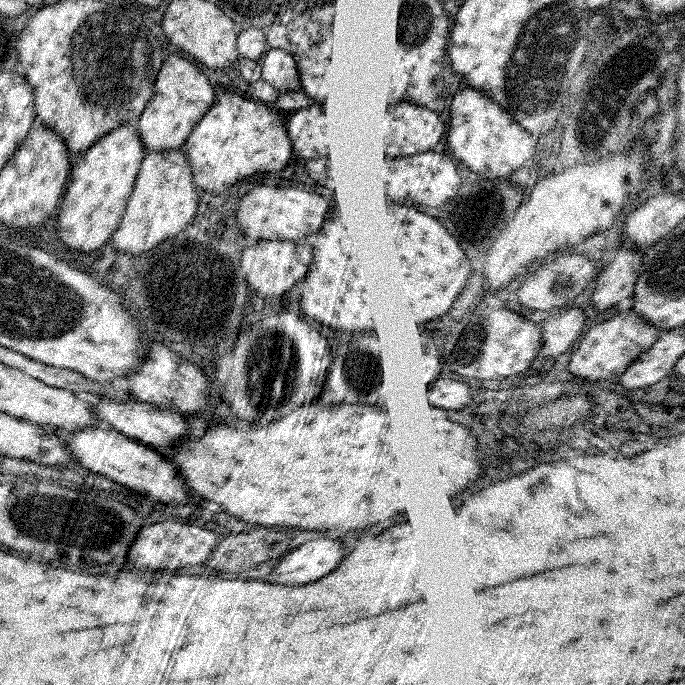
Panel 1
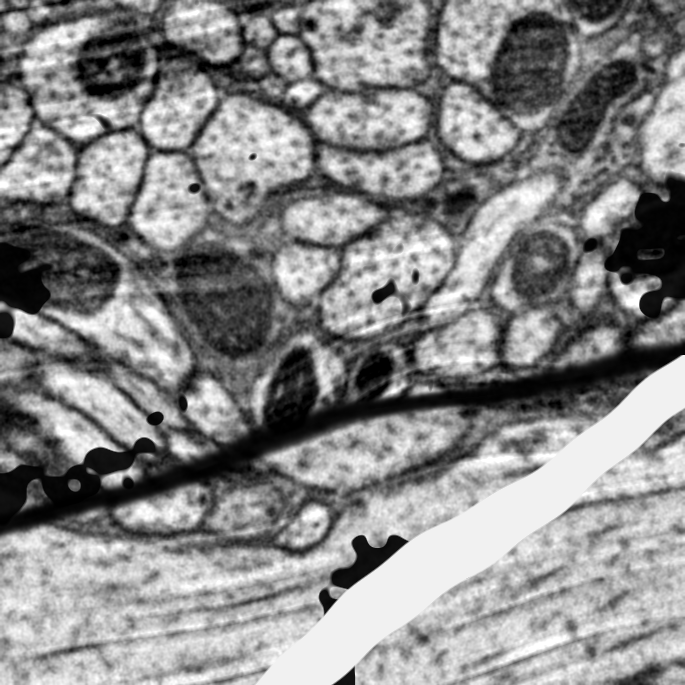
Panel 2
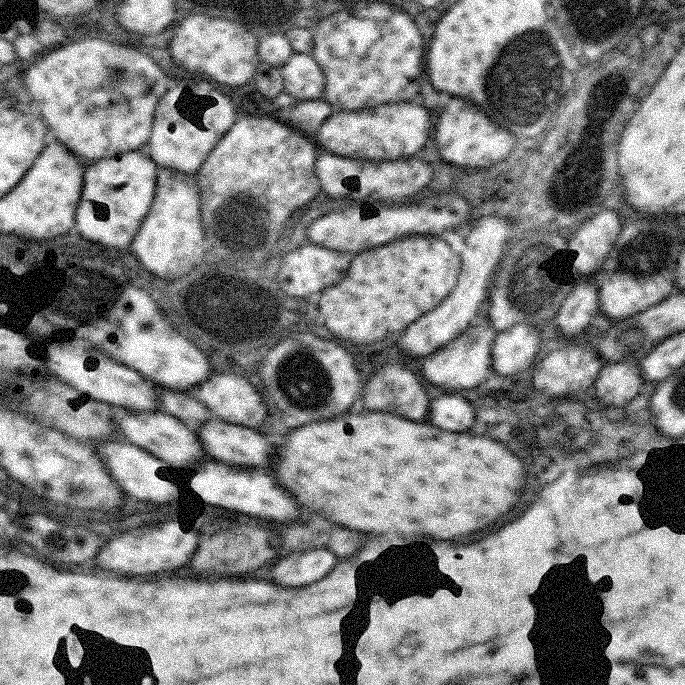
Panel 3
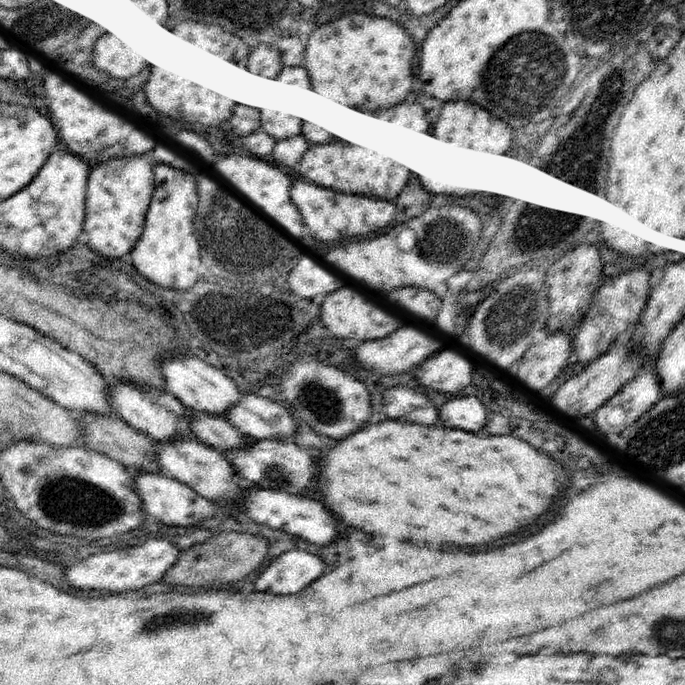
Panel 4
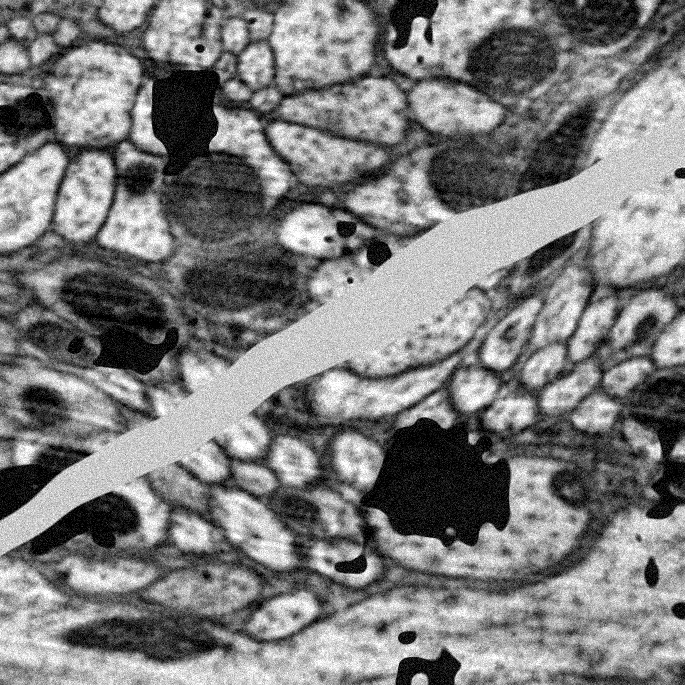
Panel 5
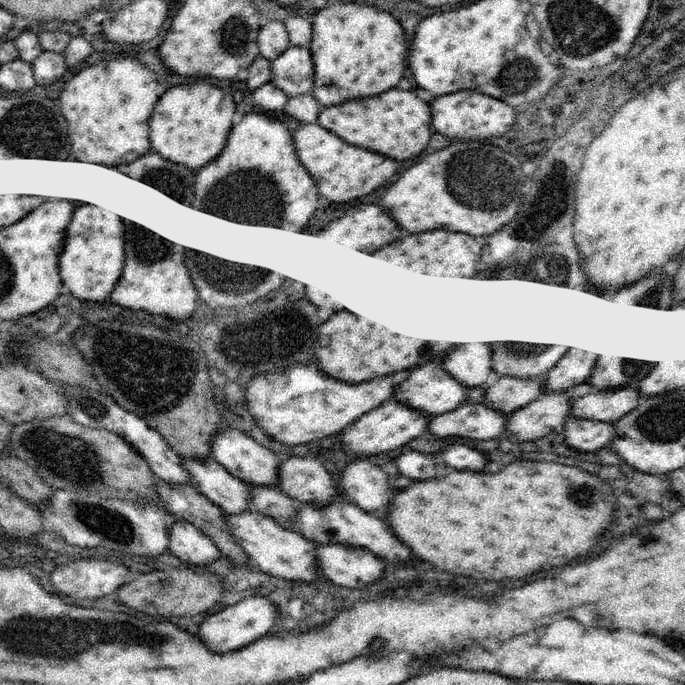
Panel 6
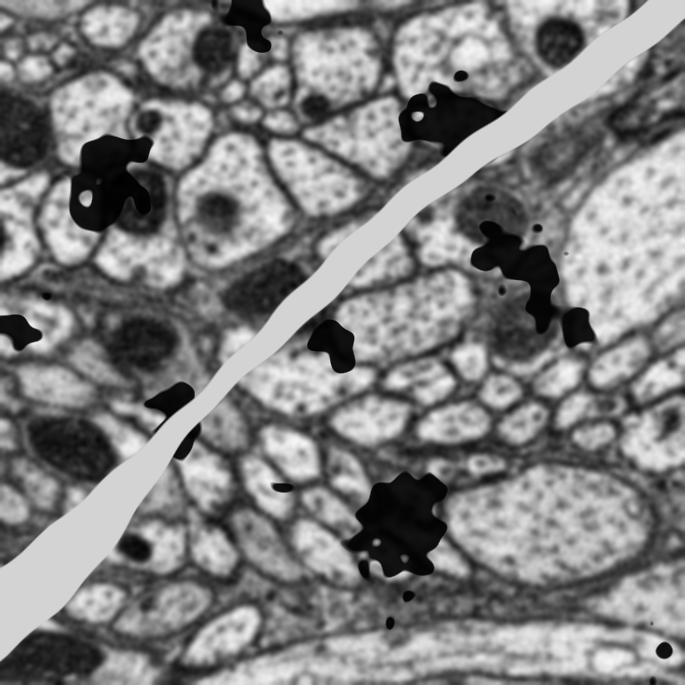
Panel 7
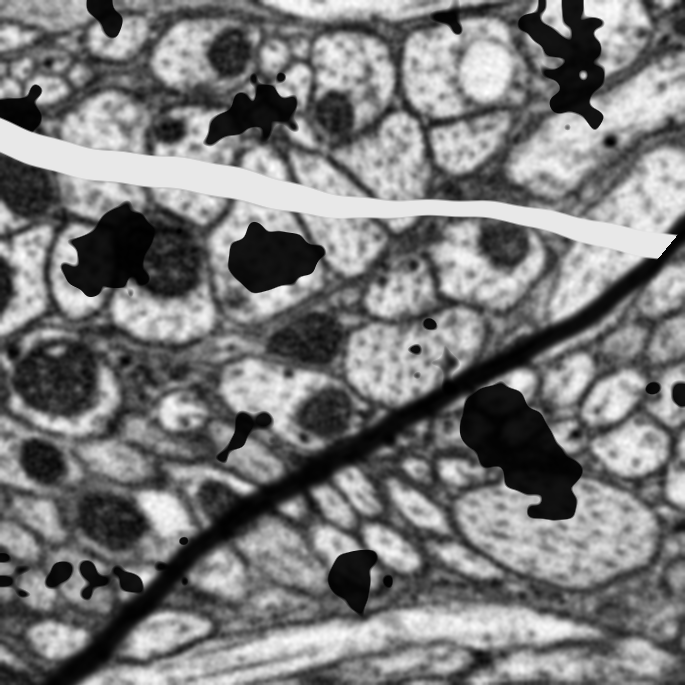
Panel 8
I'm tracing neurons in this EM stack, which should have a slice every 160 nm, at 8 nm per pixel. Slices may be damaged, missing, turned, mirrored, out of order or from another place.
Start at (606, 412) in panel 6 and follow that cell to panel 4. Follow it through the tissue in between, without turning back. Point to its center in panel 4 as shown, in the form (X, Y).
(620, 412)

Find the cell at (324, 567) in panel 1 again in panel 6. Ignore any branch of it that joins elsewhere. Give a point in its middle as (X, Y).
(235, 627)

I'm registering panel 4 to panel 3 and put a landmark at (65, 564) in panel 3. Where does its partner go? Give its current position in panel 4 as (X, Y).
(60, 577)

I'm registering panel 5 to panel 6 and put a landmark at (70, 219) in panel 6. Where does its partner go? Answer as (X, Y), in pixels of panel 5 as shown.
(59, 173)

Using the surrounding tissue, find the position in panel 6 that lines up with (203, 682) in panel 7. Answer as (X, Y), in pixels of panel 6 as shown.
(187, 682)

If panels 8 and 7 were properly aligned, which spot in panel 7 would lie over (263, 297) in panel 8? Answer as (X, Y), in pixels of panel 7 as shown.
(226, 245)

